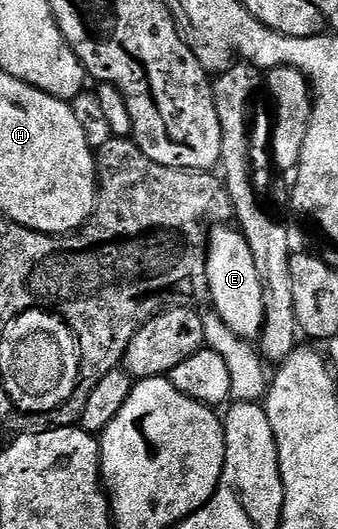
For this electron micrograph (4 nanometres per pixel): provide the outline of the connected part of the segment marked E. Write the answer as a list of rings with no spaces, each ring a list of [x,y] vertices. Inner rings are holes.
[[[215,224],[210,227],[209,237],[207,239],[207,293],[209,295],[209,302],[214,313],[221,316],[221,320],[225,320],[225,324],[229,324],[229,328],[233,328],[233,332],[237,332],[241,337],[248,340],[255,340],[260,337],[263,328],[263,317],[265,316],[264,305],[262,304],[262,292],[260,278],[257,277],[256,265],[253,262],[253,252],[250,251],[249,244],[246,242],[246,237],[242,231],[231,224]]]

